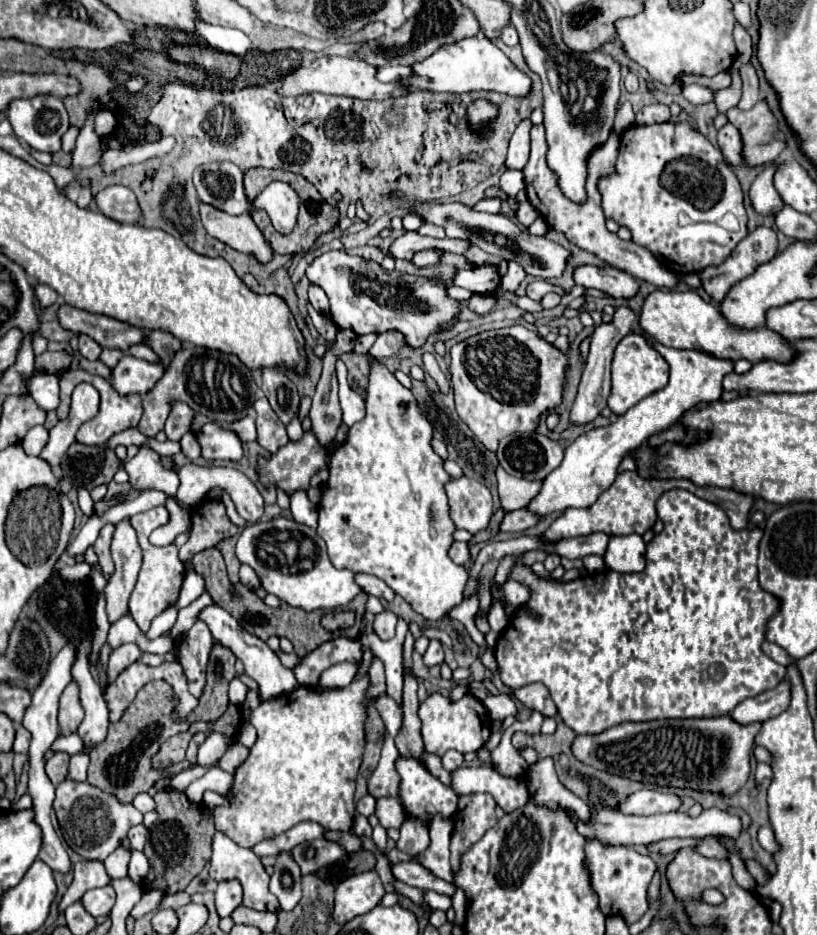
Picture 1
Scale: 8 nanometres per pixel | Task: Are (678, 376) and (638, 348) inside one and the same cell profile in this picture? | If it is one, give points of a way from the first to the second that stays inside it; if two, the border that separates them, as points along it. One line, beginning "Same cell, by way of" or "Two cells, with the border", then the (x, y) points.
Two cells, with the border (661, 388), (664, 388), (669, 381), (669, 367), (667, 363), (652, 346), (649, 346), (648, 340), (645, 340), (644, 336), (630, 333)

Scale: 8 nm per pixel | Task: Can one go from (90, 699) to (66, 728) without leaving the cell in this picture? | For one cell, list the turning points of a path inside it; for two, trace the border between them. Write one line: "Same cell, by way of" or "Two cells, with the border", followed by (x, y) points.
Two cells, with the border (72, 681), (75, 681), (77, 683), (77, 686), (79, 687), (81, 706), (84, 710), (84, 720), (81, 722), (81, 725), (79, 726), (77, 733)

